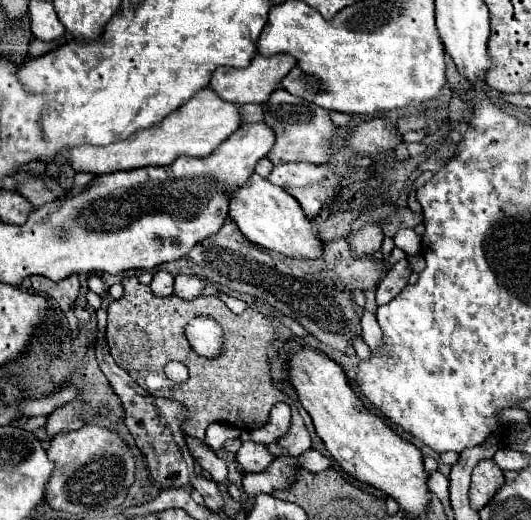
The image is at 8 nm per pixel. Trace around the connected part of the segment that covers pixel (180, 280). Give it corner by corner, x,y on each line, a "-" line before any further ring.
177,276
175,278
175,294
183,300
195,300
203,294
203,288
207,286
205,280
195,276

